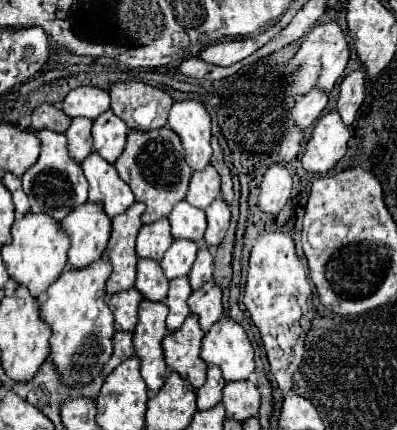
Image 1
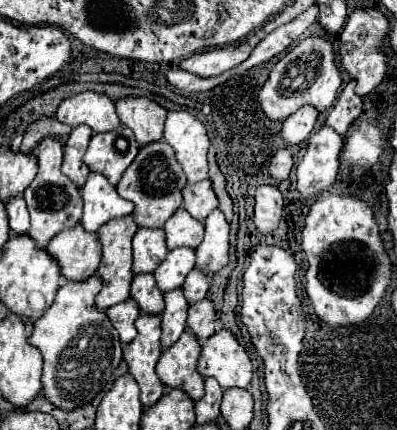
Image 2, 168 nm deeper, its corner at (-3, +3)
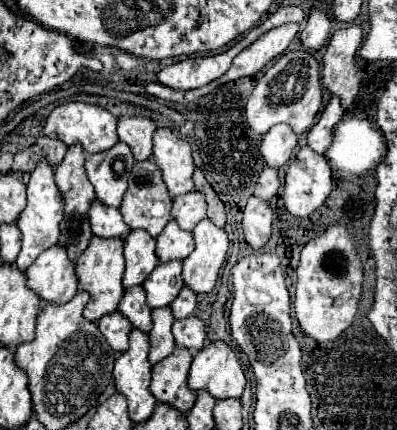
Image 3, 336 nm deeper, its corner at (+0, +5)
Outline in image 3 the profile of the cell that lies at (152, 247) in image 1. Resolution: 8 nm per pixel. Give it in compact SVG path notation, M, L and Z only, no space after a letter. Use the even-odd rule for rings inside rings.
M142 229L130 231L124 237L124 259L126 259L126 271L122 279L124 289L142 285L146 277L154 271L154 267L158 265L154 247L156 241Z

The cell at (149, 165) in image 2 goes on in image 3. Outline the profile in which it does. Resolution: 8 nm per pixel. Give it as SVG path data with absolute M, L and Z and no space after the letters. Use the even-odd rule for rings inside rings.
M152 161L136 163L130 173L130 187L128 187L122 207L120 207L124 223L130 225L130 229L144 229L152 237L158 237L162 233L162 229L166 227L166 223L170 221L170 209L172 209L172 199L168 197L166 185L162 183L160 169Z

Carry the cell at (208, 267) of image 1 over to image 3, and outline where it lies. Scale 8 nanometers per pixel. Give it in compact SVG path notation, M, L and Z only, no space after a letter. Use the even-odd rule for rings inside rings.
M184 287L184 289L182 289L182 293L180 293L172 303L170 303L170 309L172 309L174 319L190 317L190 315L194 313L194 309L196 309L196 303L198 303L196 293L194 293L194 291L190 291L188 287Z

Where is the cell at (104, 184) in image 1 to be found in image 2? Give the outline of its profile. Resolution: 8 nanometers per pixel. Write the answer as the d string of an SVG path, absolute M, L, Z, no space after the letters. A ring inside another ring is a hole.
M91 171L81 193L85 201L81 225L87 231L97 231L103 223L133 213L133 203L121 199L113 183L109 183L105 175L97 175L97 171Z

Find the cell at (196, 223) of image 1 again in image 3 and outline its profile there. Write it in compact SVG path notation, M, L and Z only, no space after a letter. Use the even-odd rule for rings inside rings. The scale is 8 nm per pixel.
M170 221L164 231L156 237L156 255L162 263L166 261L182 261L188 257L188 253L194 249L192 233L182 231L176 221Z

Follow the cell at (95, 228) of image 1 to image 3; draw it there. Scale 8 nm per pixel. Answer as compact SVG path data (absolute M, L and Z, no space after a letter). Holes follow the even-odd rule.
M62 245L46 249L46 253L26 269L26 279L28 287L36 291L44 303L64 303L78 293L74 263L70 263Z

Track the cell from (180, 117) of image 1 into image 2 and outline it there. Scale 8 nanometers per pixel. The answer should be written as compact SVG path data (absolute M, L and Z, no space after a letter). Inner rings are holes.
M187 109L169 111L165 121L163 139L175 149L177 161L183 165L189 183L197 183L207 179L209 163L209 135L207 127Z

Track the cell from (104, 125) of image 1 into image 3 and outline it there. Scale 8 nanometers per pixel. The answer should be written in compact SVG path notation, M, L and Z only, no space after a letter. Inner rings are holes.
M116 143L106 153L96 153L86 159L86 173L96 189L96 199L110 207L120 207L128 189L134 157L124 143Z

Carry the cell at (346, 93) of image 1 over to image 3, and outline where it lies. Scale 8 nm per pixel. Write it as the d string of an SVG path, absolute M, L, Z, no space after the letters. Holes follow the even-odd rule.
M332 97L330 103L326 105L326 109L322 111L318 123L308 131L306 145L308 145L314 153L324 155L324 151L330 147L332 135L334 135L334 127L336 127L336 123L342 119L342 115L344 115L344 109L340 107L340 99L338 99L338 97Z

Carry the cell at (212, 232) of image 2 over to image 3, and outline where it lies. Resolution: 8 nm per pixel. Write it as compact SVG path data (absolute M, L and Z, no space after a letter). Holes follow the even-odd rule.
M210 219L200 221L194 231L194 251L184 259L182 279L194 293L210 293L218 281L220 267L226 261L228 237L226 231L216 227Z

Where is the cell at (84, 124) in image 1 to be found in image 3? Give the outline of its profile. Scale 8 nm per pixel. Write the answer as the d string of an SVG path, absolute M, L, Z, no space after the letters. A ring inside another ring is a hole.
M72 145L64 157L64 161L58 165L56 173L54 173L54 181L58 185L58 191L64 197L64 219L60 225L60 245L68 251L68 257L72 263L78 261L80 253L86 249L86 245L92 239L92 231L90 231L90 221L88 221L88 209L94 203L94 187L90 185L88 177L86 177L86 169L84 169L84 161L86 161L86 153L82 151L80 145Z

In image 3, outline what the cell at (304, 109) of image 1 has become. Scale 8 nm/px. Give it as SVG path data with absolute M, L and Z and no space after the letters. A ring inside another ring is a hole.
M284 123L274 125L262 137L262 143L258 147L260 157L264 159L264 165L272 167L272 169L284 167L290 161L290 155L294 151L296 143L298 143L298 135L294 135L288 125L284 125Z

